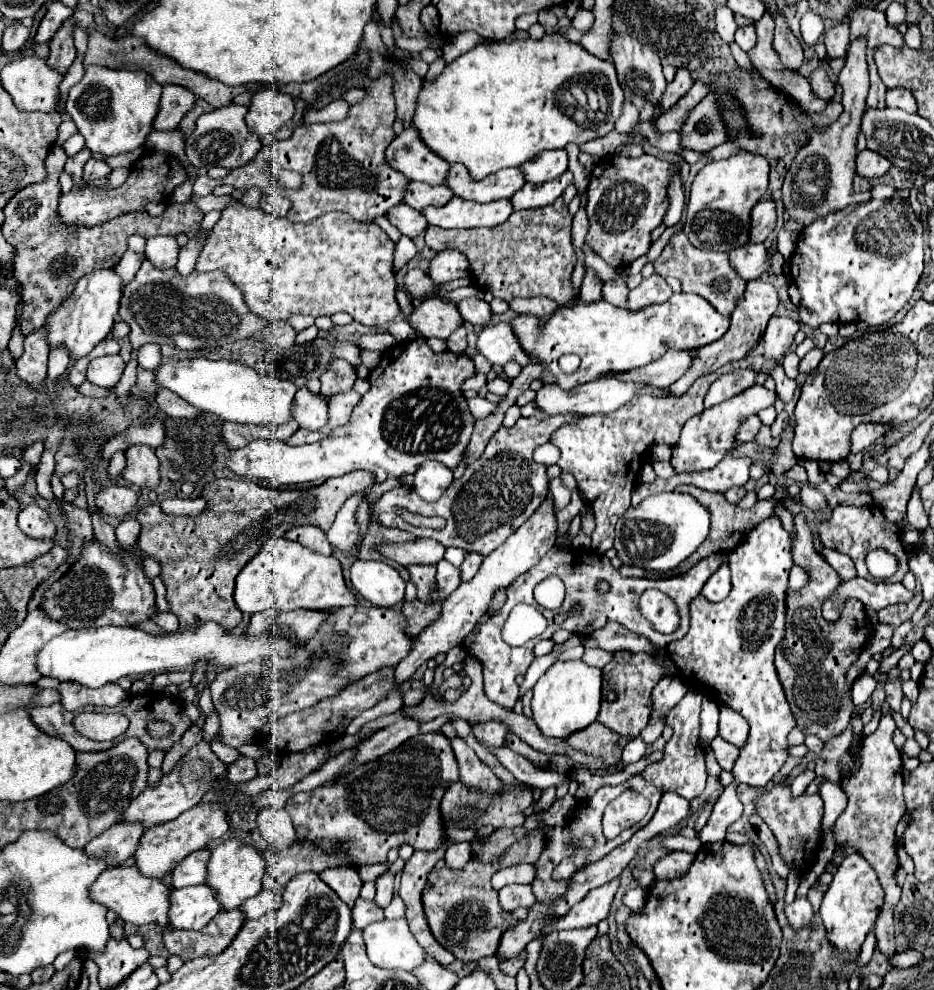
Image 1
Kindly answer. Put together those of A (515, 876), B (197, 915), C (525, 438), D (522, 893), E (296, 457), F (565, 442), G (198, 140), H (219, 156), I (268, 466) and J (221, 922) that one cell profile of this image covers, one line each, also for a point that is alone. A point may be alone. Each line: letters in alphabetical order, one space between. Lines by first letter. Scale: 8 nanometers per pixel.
A
B
C
D
E I
F
G H
J

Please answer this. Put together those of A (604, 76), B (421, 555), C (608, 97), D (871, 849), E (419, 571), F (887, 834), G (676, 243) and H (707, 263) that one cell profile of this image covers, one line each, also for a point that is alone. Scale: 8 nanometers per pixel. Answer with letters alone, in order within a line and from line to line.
A C
B
D F
E
G H

